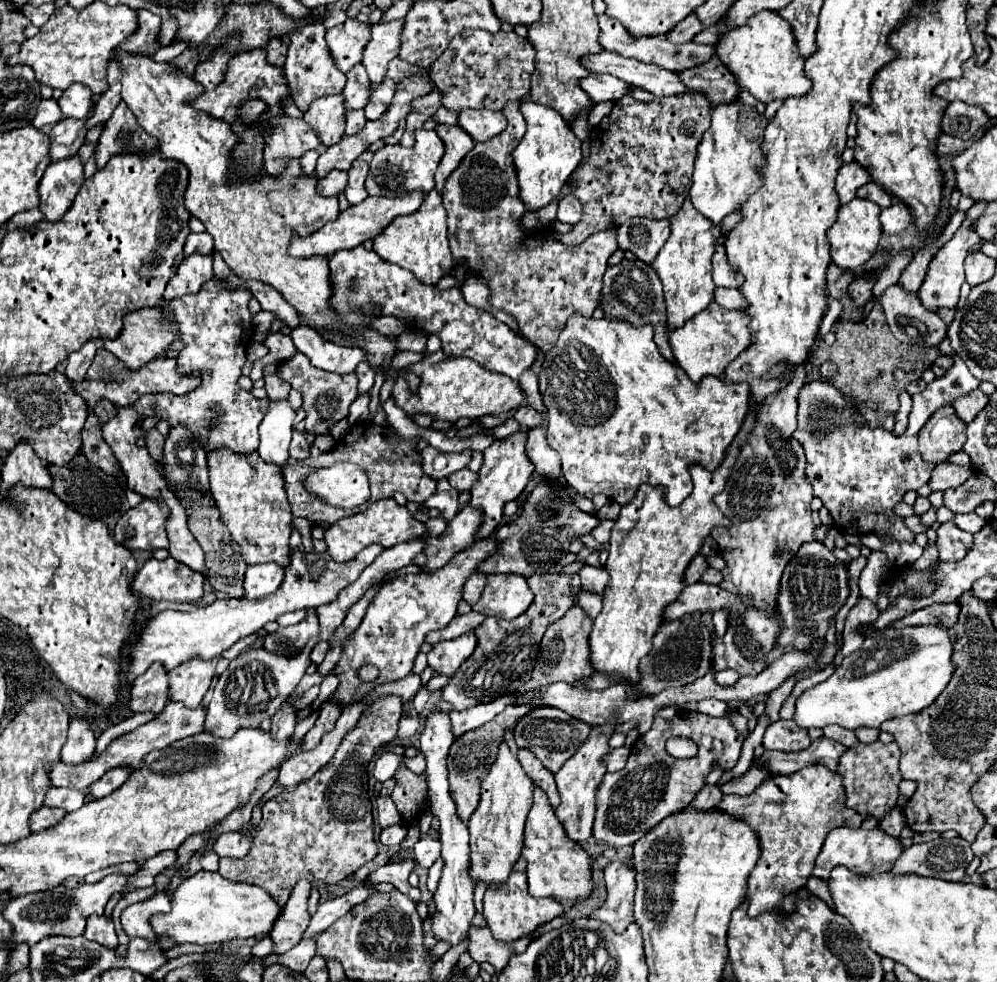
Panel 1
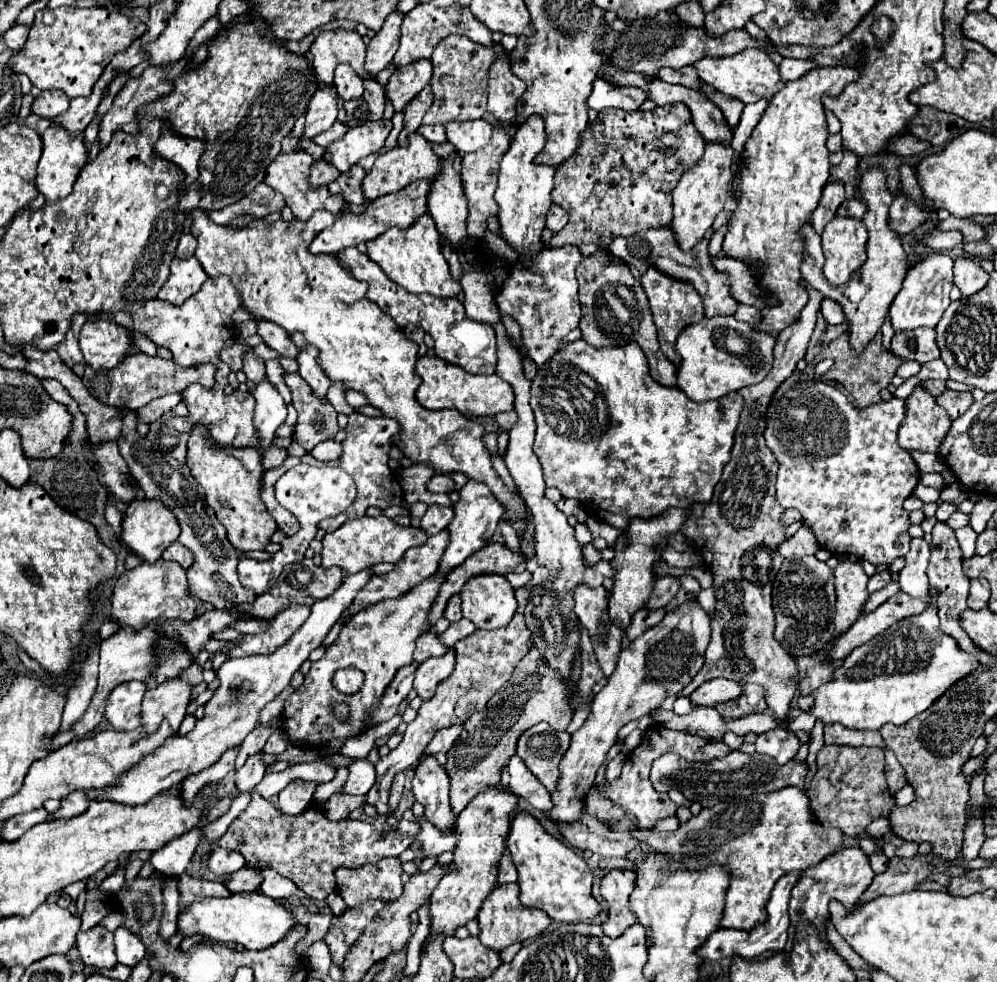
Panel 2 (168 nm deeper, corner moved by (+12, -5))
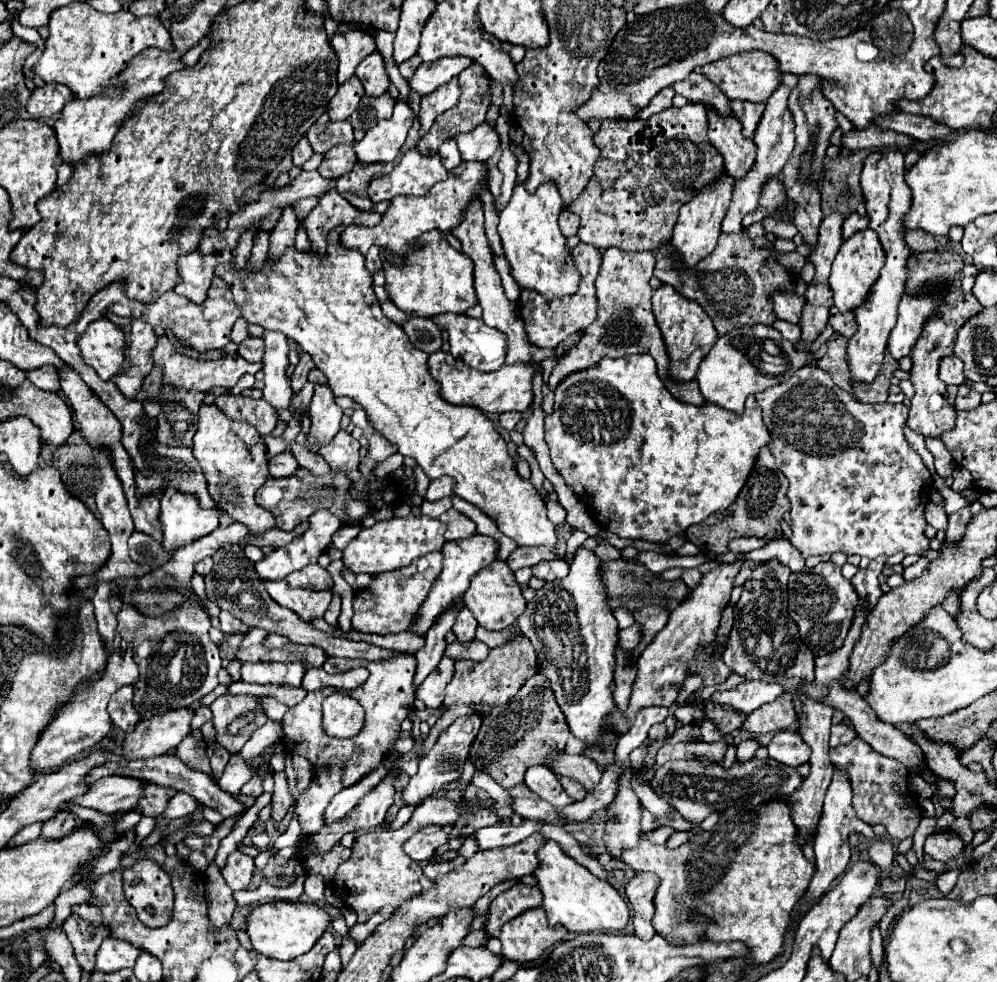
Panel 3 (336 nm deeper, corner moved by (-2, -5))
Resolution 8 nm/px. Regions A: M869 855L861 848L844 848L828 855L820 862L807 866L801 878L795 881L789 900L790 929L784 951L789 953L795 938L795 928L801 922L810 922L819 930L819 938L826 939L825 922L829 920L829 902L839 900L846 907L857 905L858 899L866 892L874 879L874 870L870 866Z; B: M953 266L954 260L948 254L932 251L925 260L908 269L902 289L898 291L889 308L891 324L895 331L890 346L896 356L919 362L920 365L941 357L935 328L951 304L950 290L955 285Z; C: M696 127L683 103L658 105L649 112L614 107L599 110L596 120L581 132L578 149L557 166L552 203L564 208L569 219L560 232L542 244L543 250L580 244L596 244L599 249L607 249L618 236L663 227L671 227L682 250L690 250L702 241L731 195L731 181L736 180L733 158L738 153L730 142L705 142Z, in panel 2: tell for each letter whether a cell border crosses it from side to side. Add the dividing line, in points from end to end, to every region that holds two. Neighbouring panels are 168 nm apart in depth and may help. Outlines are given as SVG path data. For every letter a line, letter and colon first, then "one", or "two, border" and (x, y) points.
A: one
B: two, border (934, 329), (932, 327), (920, 326), (913, 329), (898, 329), (895, 331)
C: two, border (707, 142), (704, 145), (703, 154), (679, 178), (671, 191), (672, 217), (669, 226)

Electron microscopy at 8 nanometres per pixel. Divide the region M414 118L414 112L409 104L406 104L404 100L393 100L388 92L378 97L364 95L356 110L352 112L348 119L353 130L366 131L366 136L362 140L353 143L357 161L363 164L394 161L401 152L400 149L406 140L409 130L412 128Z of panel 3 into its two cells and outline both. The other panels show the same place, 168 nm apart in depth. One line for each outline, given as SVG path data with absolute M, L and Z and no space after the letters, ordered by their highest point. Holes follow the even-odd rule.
M388 92L378 97L364 95L356 110L349 116L349 124L353 130L370 130L381 120L392 117L394 105L395 100Z
M404 100L395 101L392 117L381 120L365 132L362 140L353 143L357 161L363 164L394 161L401 152L414 118L409 104Z

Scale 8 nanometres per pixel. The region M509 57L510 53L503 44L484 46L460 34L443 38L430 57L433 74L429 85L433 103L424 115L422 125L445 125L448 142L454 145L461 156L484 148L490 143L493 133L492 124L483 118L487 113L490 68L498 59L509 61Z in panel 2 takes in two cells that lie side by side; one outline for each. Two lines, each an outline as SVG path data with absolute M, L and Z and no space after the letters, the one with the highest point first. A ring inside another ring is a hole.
M451 34L443 38L434 47L431 54L433 67L430 89L432 90L432 107L424 115L422 125L442 124L452 121L468 121L483 118L487 113L487 97L490 68L502 58L509 61L510 53L505 46L493 43L490 46L478 44L460 34Z
M484 118L468 121L452 121L445 125L446 137L460 155L474 153L490 143L493 128Z

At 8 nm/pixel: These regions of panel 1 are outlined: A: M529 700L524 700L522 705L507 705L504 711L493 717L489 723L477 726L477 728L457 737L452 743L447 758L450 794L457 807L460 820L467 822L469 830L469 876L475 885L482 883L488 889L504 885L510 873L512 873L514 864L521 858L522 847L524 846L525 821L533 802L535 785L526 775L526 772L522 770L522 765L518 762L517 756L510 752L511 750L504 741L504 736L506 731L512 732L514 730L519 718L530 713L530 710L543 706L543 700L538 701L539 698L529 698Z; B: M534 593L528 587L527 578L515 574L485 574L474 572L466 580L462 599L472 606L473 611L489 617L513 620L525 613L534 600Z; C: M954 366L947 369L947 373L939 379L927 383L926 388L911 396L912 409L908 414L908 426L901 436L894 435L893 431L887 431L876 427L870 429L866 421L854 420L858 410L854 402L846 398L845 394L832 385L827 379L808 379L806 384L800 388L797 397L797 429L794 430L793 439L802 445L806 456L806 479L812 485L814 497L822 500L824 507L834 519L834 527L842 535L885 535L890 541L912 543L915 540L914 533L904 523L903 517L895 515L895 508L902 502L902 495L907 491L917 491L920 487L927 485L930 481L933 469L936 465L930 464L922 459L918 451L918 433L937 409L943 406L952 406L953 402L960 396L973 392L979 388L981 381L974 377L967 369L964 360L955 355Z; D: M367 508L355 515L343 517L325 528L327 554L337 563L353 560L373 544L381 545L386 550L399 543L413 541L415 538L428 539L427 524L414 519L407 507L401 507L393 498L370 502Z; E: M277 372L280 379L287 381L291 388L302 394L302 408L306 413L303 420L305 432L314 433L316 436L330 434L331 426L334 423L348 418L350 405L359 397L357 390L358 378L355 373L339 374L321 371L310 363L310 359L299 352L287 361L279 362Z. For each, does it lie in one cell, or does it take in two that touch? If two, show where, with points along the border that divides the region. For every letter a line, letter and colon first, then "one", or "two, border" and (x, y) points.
A: two, border (504, 742), (499, 745), (496, 758), (481, 781), (479, 800), (467, 822)
B: two, border (487, 574), (479, 598), (472, 606)
C: one
D: one
E: one

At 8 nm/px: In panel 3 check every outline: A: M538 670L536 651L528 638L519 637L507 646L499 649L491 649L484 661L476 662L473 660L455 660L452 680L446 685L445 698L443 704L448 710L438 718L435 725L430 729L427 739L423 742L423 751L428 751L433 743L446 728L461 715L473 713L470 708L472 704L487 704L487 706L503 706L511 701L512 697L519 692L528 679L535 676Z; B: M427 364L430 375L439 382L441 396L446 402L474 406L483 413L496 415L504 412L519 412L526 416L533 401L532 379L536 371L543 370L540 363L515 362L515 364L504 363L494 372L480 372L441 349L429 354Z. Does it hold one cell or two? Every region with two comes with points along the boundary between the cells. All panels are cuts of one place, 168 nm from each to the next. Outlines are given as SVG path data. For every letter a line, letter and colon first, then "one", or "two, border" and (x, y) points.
A: one
B: one

